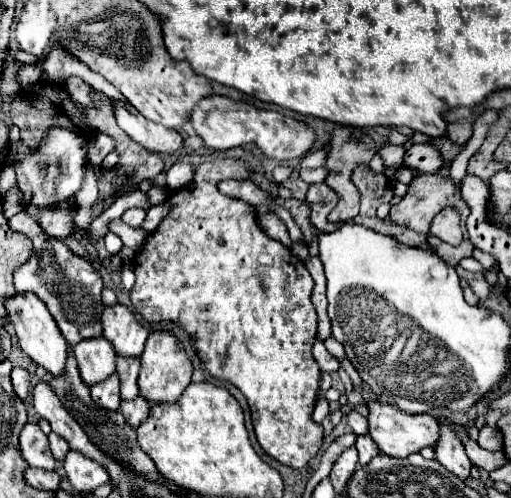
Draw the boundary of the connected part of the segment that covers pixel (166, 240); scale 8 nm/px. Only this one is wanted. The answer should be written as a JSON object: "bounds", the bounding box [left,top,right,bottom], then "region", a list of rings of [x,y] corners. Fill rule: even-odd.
{"bounds":[132,159,324,469],"region":[[[236,159],[208,161],[196,169],[194,181],[188,189],[170,195],[168,201],[174,209],[162,219],[158,229],[138,251],[132,303],[148,323],[182,323],[182,327],[194,335],[198,357],[214,377],[220,377],[220,365],[226,353],[226,375],[222,375],[222,379],[234,383],[246,395],[254,433],[264,453],[292,469],[304,469],[318,453],[324,439],[324,427],[312,421],[320,387],[320,369],[312,357],[318,325],[316,309],[310,301],[314,281],[302,261],[296,263],[294,255],[280,241],[270,239],[260,229],[252,205],[218,191],[216,183],[222,179],[250,179],[250,171]],[[216,344],[228,346],[218,349]]]}

